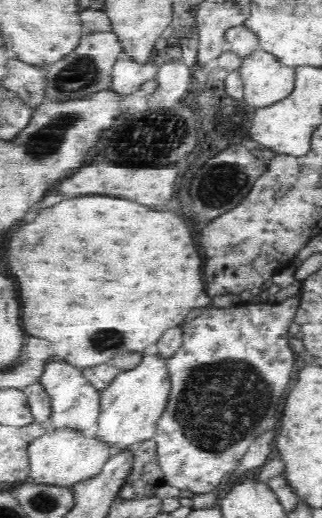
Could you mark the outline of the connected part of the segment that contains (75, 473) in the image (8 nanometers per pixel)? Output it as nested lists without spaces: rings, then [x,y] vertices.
[[[70,427],[46,428],[46,431],[28,445],[29,477],[34,483],[70,487],[75,481],[98,475],[114,452],[112,446],[95,437],[86,437],[84,431]]]

